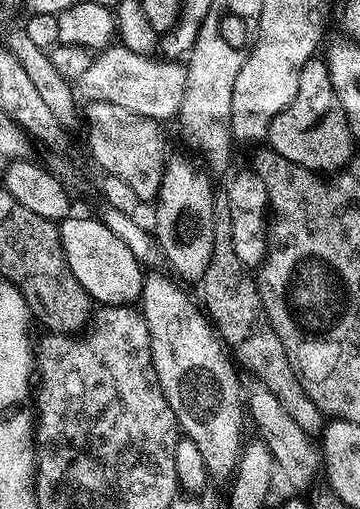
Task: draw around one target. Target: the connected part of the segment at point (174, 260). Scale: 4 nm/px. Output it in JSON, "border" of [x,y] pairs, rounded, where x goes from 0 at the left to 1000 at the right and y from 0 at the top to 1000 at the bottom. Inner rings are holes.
{"border":[[[492,303],[467,312],[453,338],[453,361],[431,391],[436,438],[419,444],[433,477],[456,499],[456,513],[475,523],[514,552],[556,556],[586,519],[586,495],[608,458],[603,446],[603,389],[592,383],[592,358],[525,310]]]}

